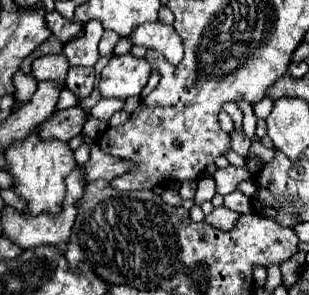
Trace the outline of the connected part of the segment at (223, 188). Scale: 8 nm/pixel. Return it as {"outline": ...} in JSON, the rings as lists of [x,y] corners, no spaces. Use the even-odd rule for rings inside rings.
{"outline":[[[227,166],[227,168],[223,168],[223,170],[217,170],[217,172],[213,174],[213,178],[215,178],[215,182],[217,182],[217,192],[219,192],[221,196],[225,196],[225,194],[233,192],[241,180],[251,178],[251,174],[249,174],[247,166],[241,166],[241,168]]]}

